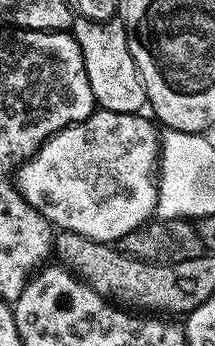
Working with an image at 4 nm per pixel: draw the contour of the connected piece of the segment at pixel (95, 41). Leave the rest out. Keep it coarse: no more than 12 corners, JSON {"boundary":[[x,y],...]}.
{"boundary":[[76,18],[96,108],[143,113],[124,23]]}

